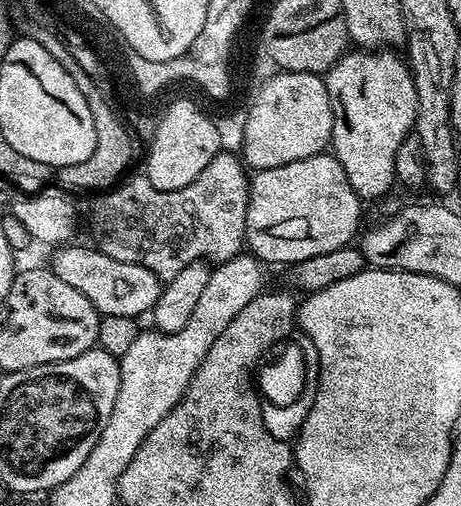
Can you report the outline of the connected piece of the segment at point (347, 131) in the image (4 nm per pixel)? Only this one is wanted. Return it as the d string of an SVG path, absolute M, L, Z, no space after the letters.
M350 49L324 78L334 114L332 125L332 154L340 161L348 177L348 185L363 201L378 199L396 183L396 151L414 131L416 121L416 85L410 76L407 60L390 49Z

